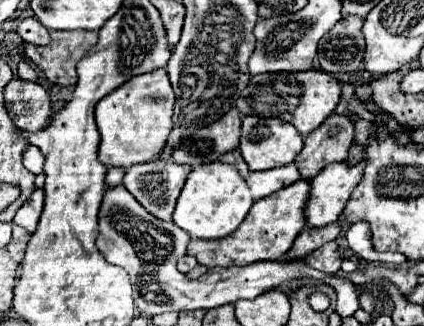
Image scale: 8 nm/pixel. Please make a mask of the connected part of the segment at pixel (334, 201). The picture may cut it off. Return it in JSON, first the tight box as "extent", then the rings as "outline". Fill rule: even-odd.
{"extent":[305,162,363,228],"outline":[[[347,162],[329,164],[311,182],[309,200],[305,204],[307,228],[323,228],[335,224],[363,176],[363,162],[349,166]]]}

